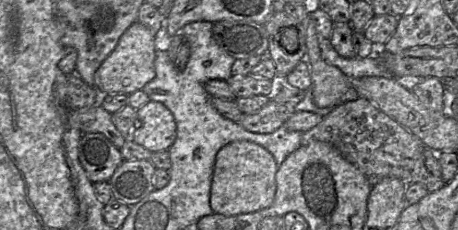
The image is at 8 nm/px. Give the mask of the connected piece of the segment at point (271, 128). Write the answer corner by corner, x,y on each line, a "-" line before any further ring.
272,99
253,114
243,114
238,122
253,133
272,133
280,128
295,113
292,104
278,103

